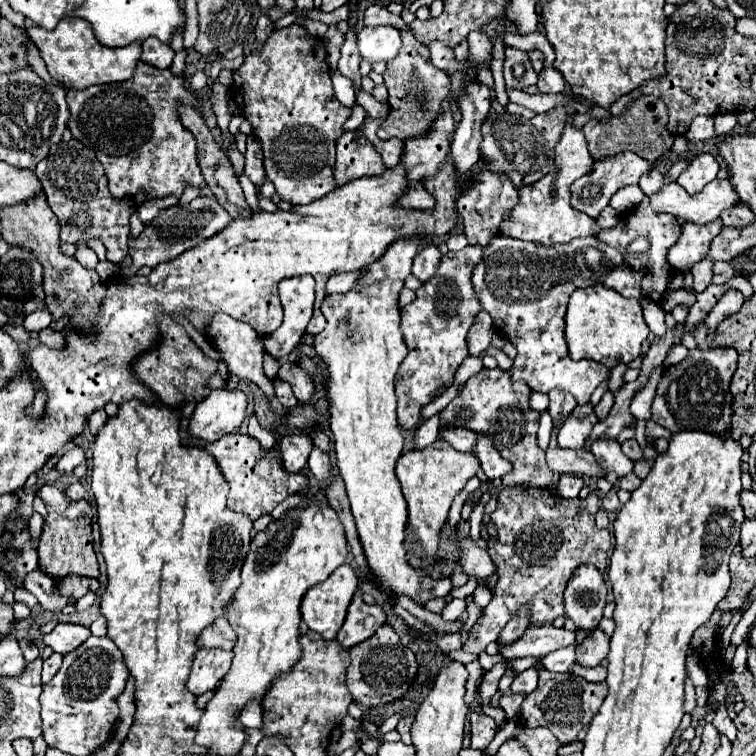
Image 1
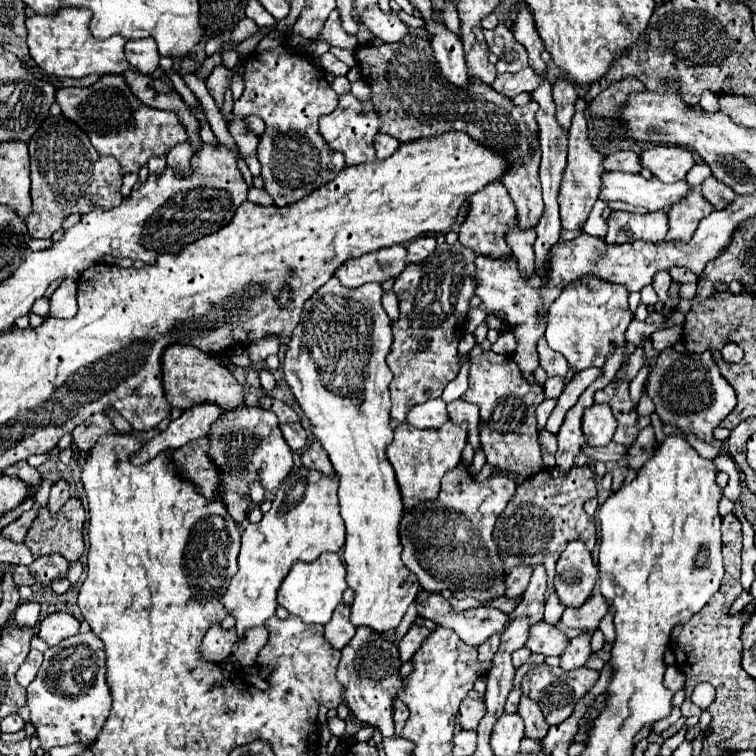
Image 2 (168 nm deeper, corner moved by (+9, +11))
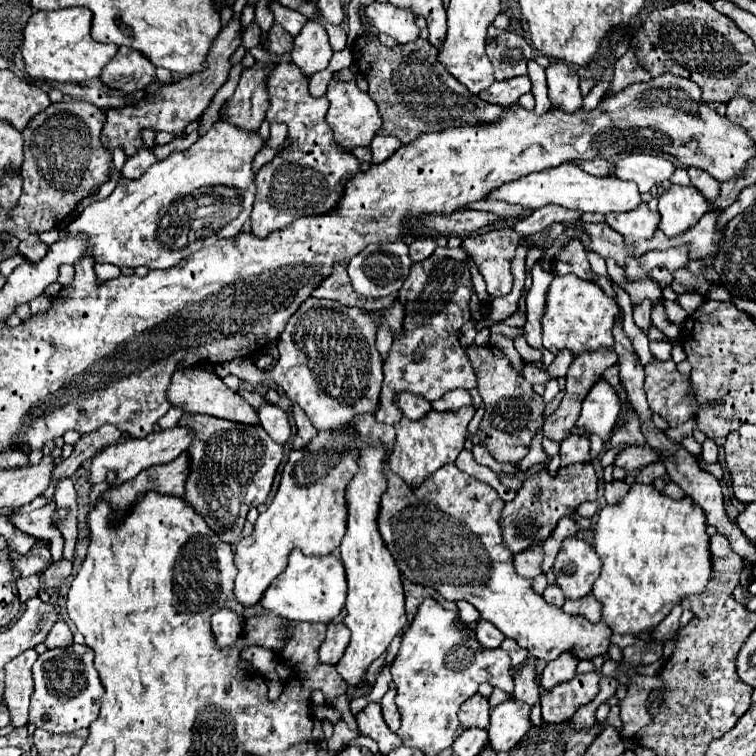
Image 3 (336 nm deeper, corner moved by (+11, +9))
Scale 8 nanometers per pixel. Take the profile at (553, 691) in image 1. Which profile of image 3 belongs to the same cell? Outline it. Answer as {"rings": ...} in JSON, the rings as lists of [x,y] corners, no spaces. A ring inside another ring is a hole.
{"rings":[[[589,672],[589,674],[577,674],[573,680],[555,684],[551,690],[541,686],[541,680],[535,678],[535,684],[539,684],[541,692],[541,712],[543,720],[547,724],[561,724],[567,722],[573,712],[589,704],[597,692],[599,692],[599,674]]]}

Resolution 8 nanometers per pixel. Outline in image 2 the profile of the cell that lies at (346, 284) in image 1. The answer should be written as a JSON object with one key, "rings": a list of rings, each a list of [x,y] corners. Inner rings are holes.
{"rings":[[[405,246],[381,248],[379,252],[371,252],[367,256],[359,256],[355,260],[347,260],[337,268],[335,276],[347,288],[359,288],[369,282],[385,282],[389,278],[399,278],[399,274],[407,268],[407,252]]]}

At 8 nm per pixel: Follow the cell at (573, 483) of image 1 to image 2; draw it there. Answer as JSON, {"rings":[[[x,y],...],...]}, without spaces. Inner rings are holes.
{"rings":[[[591,384],[579,398],[579,402],[567,412],[565,422],[557,434],[557,442],[559,442],[559,450],[557,450],[557,466],[567,472],[571,470],[571,466],[575,464],[575,456],[579,454],[581,446],[585,444],[583,440],[583,430],[581,430],[581,416],[583,410],[589,408],[593,404],[593,394],[595,394],[595,386]]]}

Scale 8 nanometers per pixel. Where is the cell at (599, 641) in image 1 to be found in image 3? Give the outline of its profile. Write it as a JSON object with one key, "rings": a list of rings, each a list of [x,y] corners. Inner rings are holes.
{"rings":[[[573,652],[561,654],[561,658],[555,658],[543,670],[543,674],[541,674],[543,686],[545,688],[551,688],[551,686],[555,686],[559,682],[565,682],[565,680],[573,678],[575,676],[575,670],[577,670],[577,664],[579,664],[579,658]]]}

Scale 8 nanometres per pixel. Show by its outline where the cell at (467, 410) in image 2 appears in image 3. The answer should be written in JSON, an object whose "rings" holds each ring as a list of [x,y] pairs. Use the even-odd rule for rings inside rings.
{"rings":[[[451,390],[449,394],[445,394],[445,398],[439,398],[437,402],[431,402],[431,404],[433,404],[433,410],[437,412],[453,412],[463,406],[471,406],[471,402],[473,400],[467,390]]]}

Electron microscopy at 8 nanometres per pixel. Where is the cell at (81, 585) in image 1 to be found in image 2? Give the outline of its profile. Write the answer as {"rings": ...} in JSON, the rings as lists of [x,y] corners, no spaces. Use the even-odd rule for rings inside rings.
{"rings":[[[51,554],[51,556],[41,556],[35,558],[35,562],[29,566],[29,572],[37,578],[39,584],[43,584],[45,588],[49,586],[49,582],[57,576],[65,576],[67,574],[67,560],[59,554]]]}

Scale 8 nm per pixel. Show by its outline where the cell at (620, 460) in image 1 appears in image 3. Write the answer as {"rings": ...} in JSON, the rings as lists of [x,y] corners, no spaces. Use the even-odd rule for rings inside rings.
{"rings":[[[601,378],[583,400],[581,416],[577,428],[581,434],[597,434],[603,442],[609,442],[619,414],[619,396],[617,392]]]}

